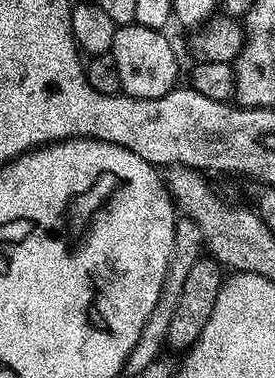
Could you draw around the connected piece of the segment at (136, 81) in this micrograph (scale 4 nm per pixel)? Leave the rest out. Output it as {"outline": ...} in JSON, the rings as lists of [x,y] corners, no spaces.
{"outline":[[[137,23],[116,27],[110,56],[117,62],[117,74],[121,74],[121,92],[132,98],[161,98],[176,87],[179,76],[179,60],[175,48],[157,28],[146,28]]]}

